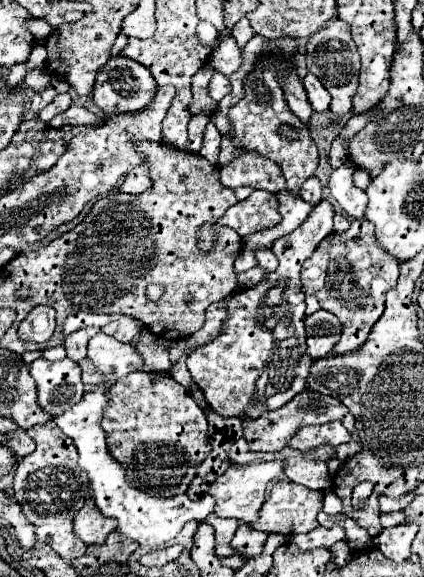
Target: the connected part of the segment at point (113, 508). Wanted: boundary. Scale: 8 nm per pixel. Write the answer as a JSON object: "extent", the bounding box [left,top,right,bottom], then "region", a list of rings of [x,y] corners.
{"extent":[55,385,207,549],"region":[[[97,385],[95,391],[85,393],[85,397],[83,397],[83,401],[79,401],[79,405],[73,405],[67,413],[63,413],[63,417],[57,417],[55,423],[63,429],[63,433],[67,433],[75,441],[75,447],[79,449],[79,465],[89,475],[93,499],[95,499],[99,511],[105,517],[117,519],[119,521],[117,531],[131,537],[141,547],[161,549],[183,529],[183,525],[187,521],[191,521],[191,519],[203,521],[207,517],[207,513],[201,511],[199,503],[193,503],[187,495],[157,499],[157,497],[145,495],[143,491],[139,491],[127,483],[125,469],[113,457],[109,457],[111,453],[107,449],[105,435],[101,429],[101,417],[103,417],[103,409],[107,407],[107,389],[109,387],[111,385]]]}

